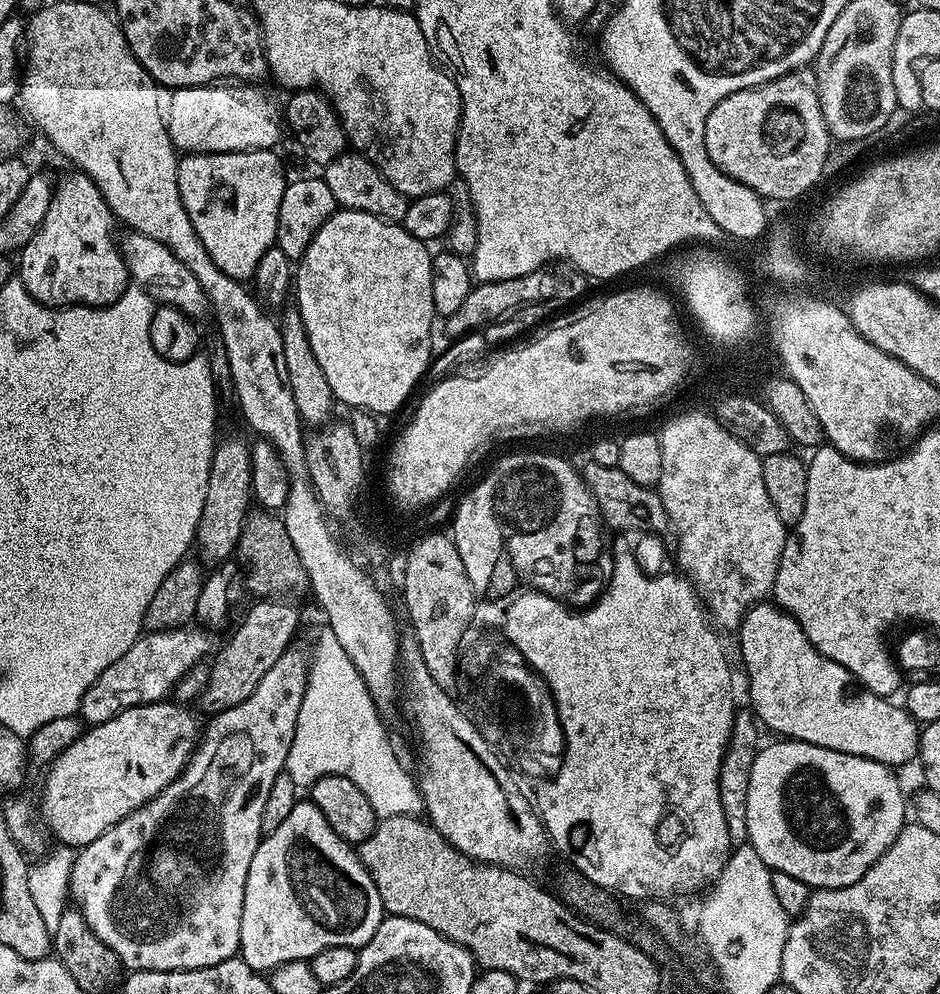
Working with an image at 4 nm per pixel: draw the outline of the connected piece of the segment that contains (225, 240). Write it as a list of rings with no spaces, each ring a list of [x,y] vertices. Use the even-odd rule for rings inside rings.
[[[275,151],[194,152],[178,164],[178,186],[186,214],[194,222],[202,246],[214,258],[214,266],[241,282],[253,279],[263,255],[276,242],[278,206],[286,183],[284,164]]]

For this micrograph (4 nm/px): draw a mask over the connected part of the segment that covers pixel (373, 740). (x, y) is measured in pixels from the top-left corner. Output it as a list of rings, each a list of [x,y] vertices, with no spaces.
[[[321,628],[310,647],[306,692],[302,698],[302,710],[298,710],[298,726],[294,730],[294,742],[290,742],[290,754],[284,763],[284,771],[294,778],[300,790],[311,789],[312,784],[323,776],[350,778],[350,782],[354,782],[354,786],[366,794],[370,806],[374,806],[374,814],[380,820],[391,816],[420,816],[424,812],[424,799],[421,798],[419,785],[413,773],[411,776],[404,769],[403,762],[396,757],[396,748],[380,721],[381,709],[373,700],[362,674],[358,674],[358,666],[350,662],[346,650],[342,650],[331,628]]]

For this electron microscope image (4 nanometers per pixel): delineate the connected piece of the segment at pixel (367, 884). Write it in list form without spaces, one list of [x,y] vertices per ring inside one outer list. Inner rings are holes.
[[[300,798],[297,799],[294,810],[290,810],[290,815],[283,820],[282,826],[278,826],[278,830],[267,833],[261,839],[258,850],[254,850],[254,858],[250,861],[250,874],[246,874],[246,898],[242,902],[242,930],[240,931],[238,956],[239,959],[246,962],[246,966],[250,966],[255,972],[267,974],[273,968],[282,966],[286,962],[311,961],[314,954],[334,946],[350,946],[359,950],[364,947],[366,942],[370,942],[370,938],[374,938],[385,915],[382,898],[378,894],[378,886],[374,886],[374,878],[370,878],[366,866],[360,861],[359,851],[353,845],[345,842],[338,834],[334,834],[334,826],[330,826],[330,822],[326,822],[322,810],[318,810],[318,806],[314,806],[311,799]]]

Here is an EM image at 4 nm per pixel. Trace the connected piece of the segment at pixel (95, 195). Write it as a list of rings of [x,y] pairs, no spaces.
[[[72,170],[61,184],[55,185],[50,210],[46,210],[42,226],[33,234],[30,242],[19,249],[19,280],[39,304],[46,304],[49,308],[70,308],[73,304],[106,308],[109,304],[115,304],[116,299],[130,286],[130,277],[117,241],[112,241],[112,224],[114,225],[112,211],[102,198],[96,183],[85,172]]]

